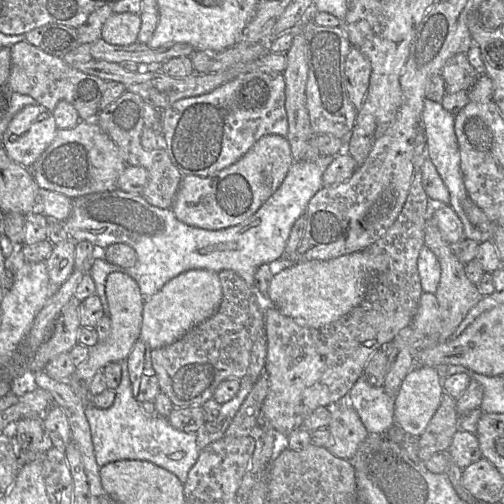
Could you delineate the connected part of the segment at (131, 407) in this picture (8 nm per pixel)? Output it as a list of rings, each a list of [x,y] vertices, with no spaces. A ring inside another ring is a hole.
[[[127,361],[121,363],[122,378],[115,390],[115,400],[108,409],[99,409],[86,398],[85,414],[88,419],[96,461],[99,467],[120,460],[149,461],[173,473],[185,484],[190,469],[197,462],[200,450],[196,433],[186,433],[175,429],[167,419],[145,414],[139,402],[133,397]]]

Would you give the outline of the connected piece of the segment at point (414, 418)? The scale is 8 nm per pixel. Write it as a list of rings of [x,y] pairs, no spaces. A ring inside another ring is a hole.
[[[414,366],[395,395],[395,424],[406,434],[419,437],[436,412],[443,381],[435,367]]]

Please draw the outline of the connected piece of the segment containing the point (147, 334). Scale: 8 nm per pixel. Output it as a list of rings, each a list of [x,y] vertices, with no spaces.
[[[205,269],[181,273],[146,300],[139,340],[145,342],[152,350],[172,344],[212,317],[220,307],[222,296],[218,273]]]

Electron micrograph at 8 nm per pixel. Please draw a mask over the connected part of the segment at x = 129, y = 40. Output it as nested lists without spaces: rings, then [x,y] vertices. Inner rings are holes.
[[[112,13],[102,27],[102,39],[112,45],[126,46],[137,42],[141,27],[139,14]]]

